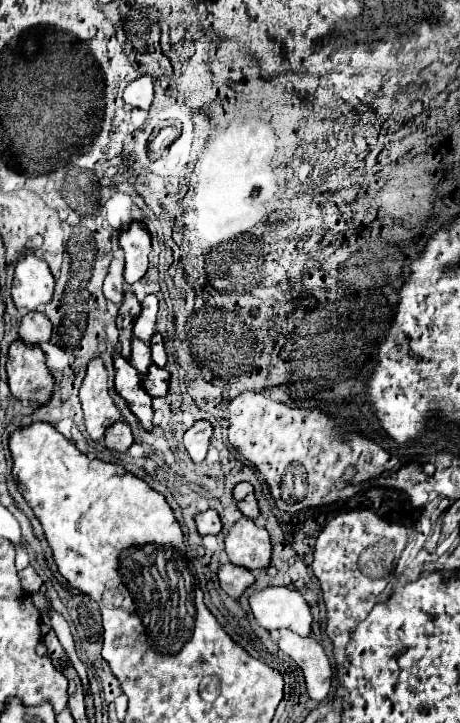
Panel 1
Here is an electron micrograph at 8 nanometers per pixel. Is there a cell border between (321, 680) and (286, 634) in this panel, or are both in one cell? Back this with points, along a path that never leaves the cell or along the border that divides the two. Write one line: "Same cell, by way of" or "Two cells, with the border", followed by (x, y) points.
Same cell, by way of (307, 655)

